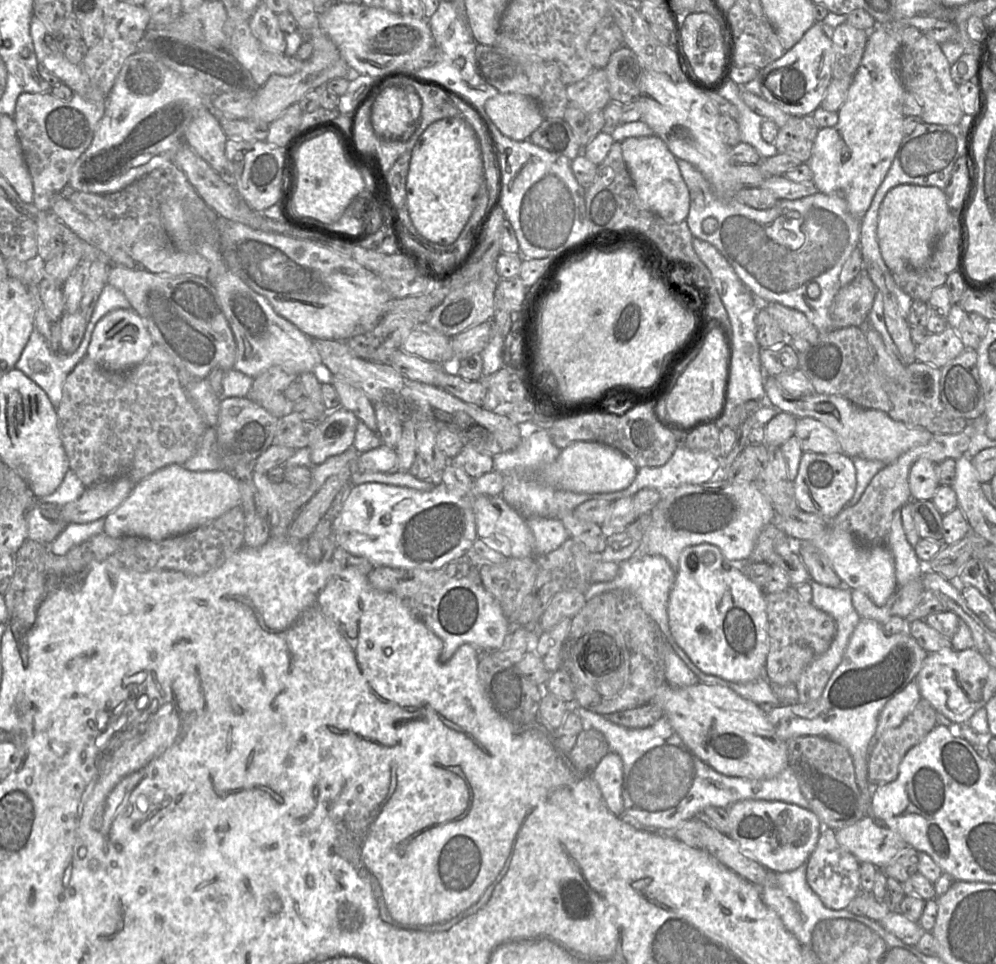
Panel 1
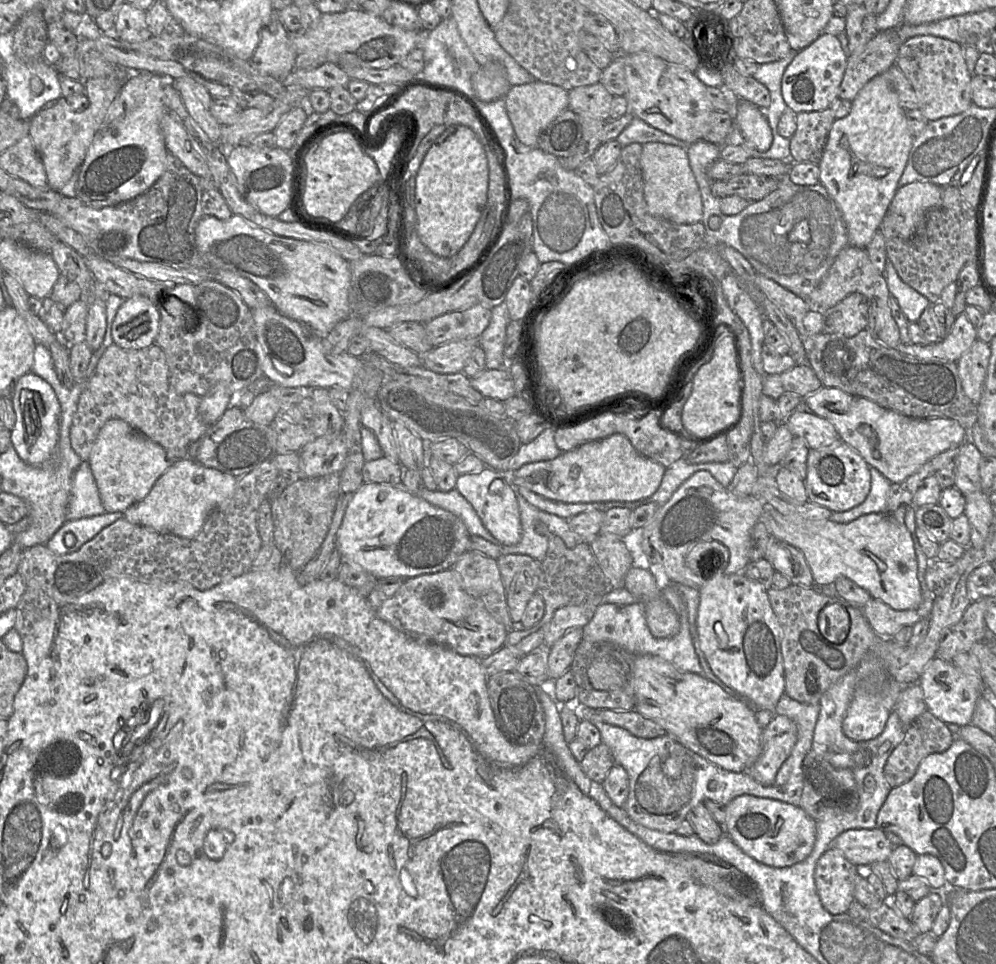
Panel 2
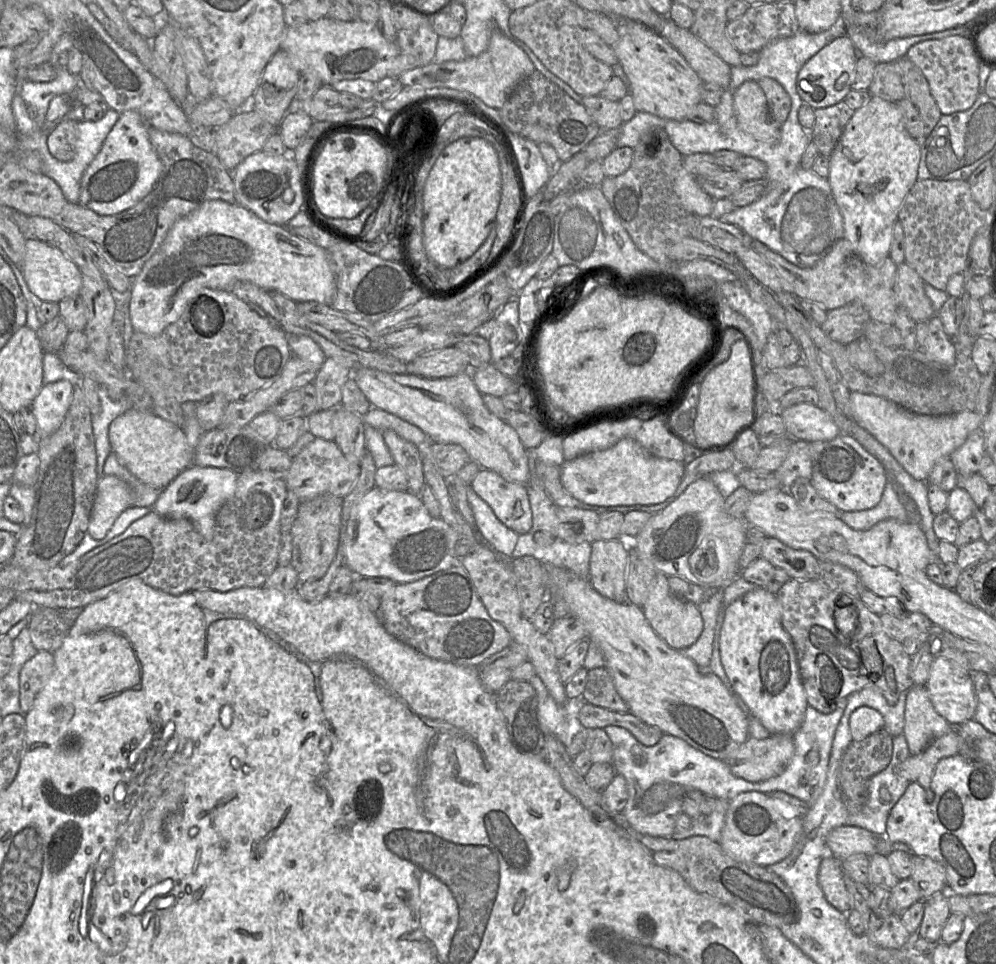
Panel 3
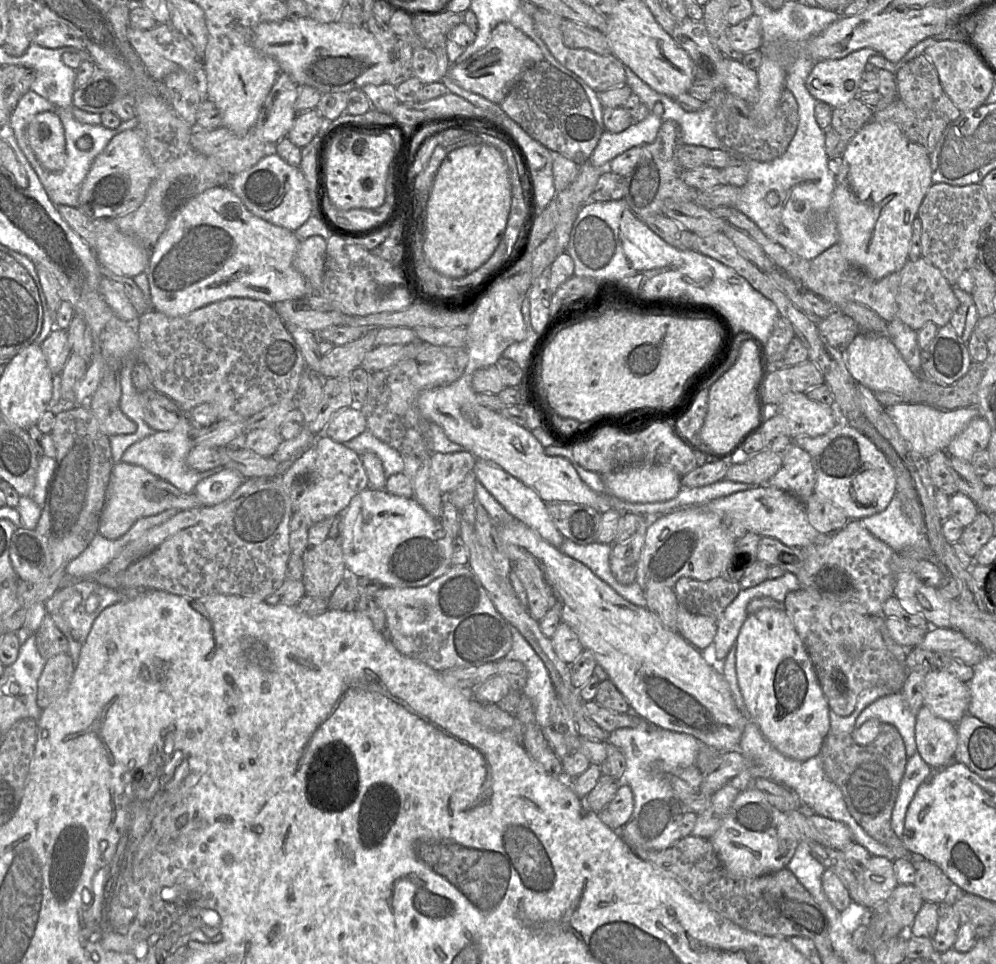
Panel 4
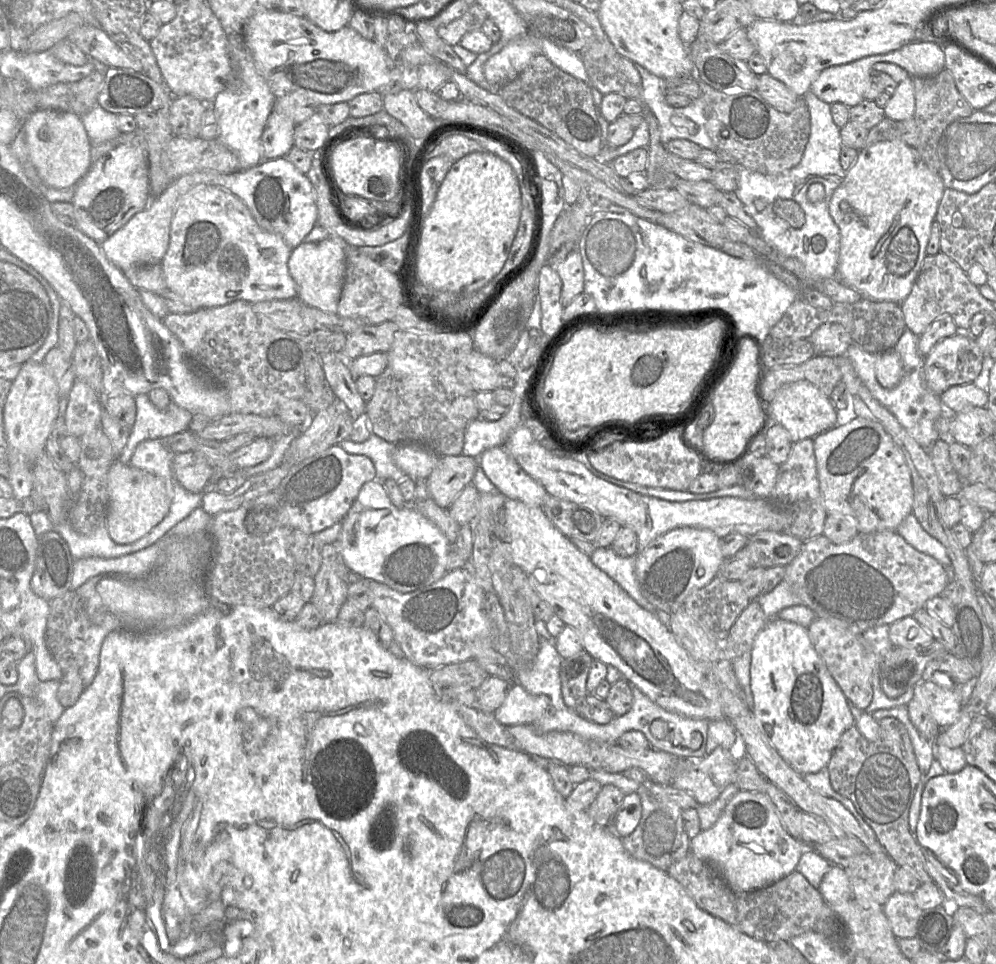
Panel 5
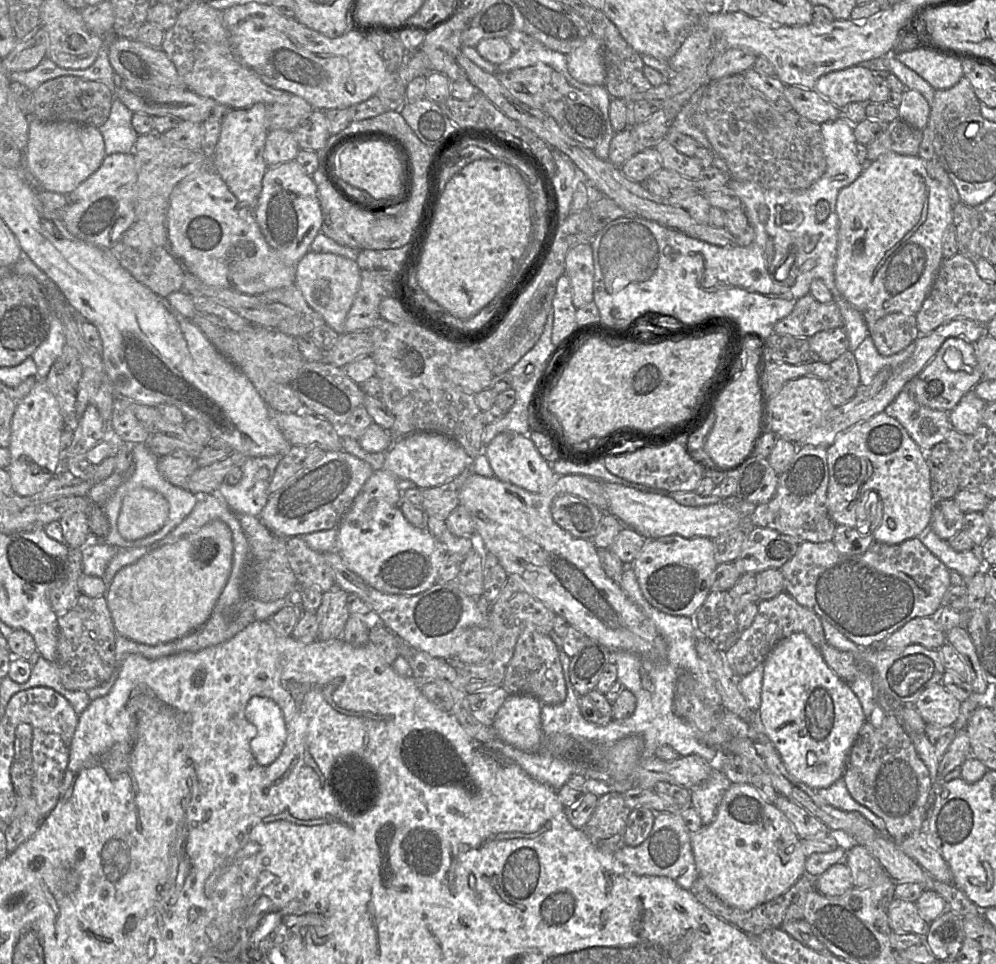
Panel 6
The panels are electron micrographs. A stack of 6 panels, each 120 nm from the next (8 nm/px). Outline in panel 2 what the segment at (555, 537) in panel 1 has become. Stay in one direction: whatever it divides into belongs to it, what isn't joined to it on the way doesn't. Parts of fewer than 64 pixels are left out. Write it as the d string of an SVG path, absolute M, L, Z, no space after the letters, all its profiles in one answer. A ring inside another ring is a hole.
M518 491L517 499L521 516L522 537L516 545L501 546L502 555L523 554L541 562L546 556L550 533L560 537L567 548L573 548L583 542L570 527L568 520L536 508Z

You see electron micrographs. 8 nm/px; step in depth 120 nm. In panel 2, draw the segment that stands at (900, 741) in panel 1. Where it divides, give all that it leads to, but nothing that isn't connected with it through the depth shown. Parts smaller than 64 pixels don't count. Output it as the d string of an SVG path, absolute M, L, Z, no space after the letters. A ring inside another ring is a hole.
M929 710L922 713L905 730L905 737L888 757L884 775L891 787L900 786L913 778L924 758L933 753L946 751L956 739L946 723L934 716Z

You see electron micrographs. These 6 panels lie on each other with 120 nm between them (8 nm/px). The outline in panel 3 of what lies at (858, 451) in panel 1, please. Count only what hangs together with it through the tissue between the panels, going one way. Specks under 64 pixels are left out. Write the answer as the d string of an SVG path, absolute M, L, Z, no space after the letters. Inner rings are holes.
M850 392L849 417L872 434L914 479L927 481L933 466L959 448L973 432L980 429L976 411L962 411L942 416L912 413L882 397Z

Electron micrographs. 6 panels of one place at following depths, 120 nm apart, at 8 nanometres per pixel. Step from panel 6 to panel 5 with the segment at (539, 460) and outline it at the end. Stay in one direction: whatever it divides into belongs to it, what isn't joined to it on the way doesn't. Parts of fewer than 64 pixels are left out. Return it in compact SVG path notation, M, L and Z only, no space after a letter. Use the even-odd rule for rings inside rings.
M495 446L485 450L478 457L478 467L506 497L528 506L544 506L549 494L544 487L528 475L507 449Z

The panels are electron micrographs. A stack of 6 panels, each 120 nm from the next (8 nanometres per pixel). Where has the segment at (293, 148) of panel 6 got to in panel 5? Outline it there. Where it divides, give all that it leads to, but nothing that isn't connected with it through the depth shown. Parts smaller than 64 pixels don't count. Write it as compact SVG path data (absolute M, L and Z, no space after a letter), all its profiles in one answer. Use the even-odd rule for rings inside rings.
M272 110L261 136L264 160L285 157L288 154L294 146L295 126L288 116Z

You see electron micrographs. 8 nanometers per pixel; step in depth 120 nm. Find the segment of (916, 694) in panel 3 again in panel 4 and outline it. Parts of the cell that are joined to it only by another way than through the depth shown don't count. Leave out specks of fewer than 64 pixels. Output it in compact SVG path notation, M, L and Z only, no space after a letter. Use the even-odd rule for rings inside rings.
M925 705L916 714L915 740L917 753L933 770L939 770L954 761L956 726L933 714Z

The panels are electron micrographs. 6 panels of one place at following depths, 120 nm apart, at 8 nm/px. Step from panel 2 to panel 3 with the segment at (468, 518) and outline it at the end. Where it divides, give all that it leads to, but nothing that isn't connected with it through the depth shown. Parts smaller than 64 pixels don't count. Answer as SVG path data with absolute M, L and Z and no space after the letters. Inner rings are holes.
M467 488L467 500L475 519L475 531L499 556L511 557L519 534L505 526L490 506L471 488Z

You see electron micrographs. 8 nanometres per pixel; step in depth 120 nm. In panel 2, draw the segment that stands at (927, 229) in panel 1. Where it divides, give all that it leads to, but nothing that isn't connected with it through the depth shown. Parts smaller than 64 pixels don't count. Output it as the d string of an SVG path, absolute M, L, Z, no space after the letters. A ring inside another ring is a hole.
M913 182L899 187L879 227L885 240L912 238L926 214L941 201L943 187Z

